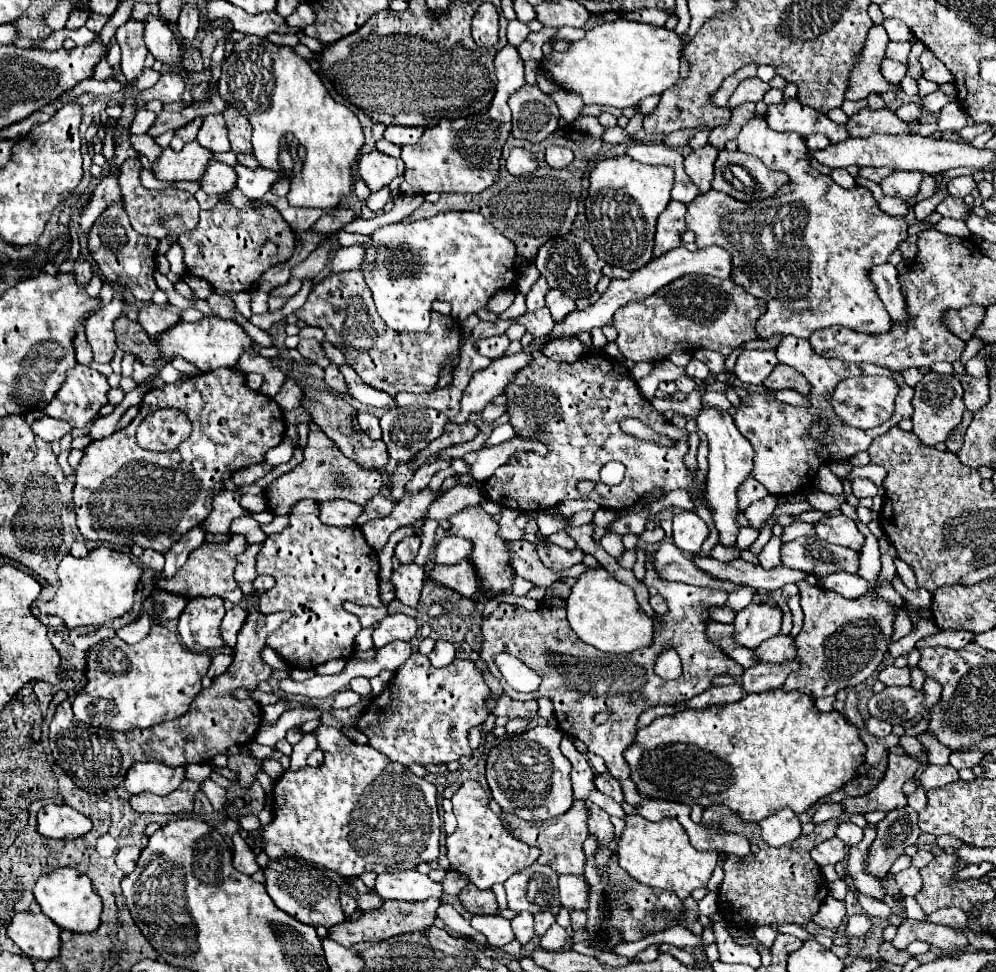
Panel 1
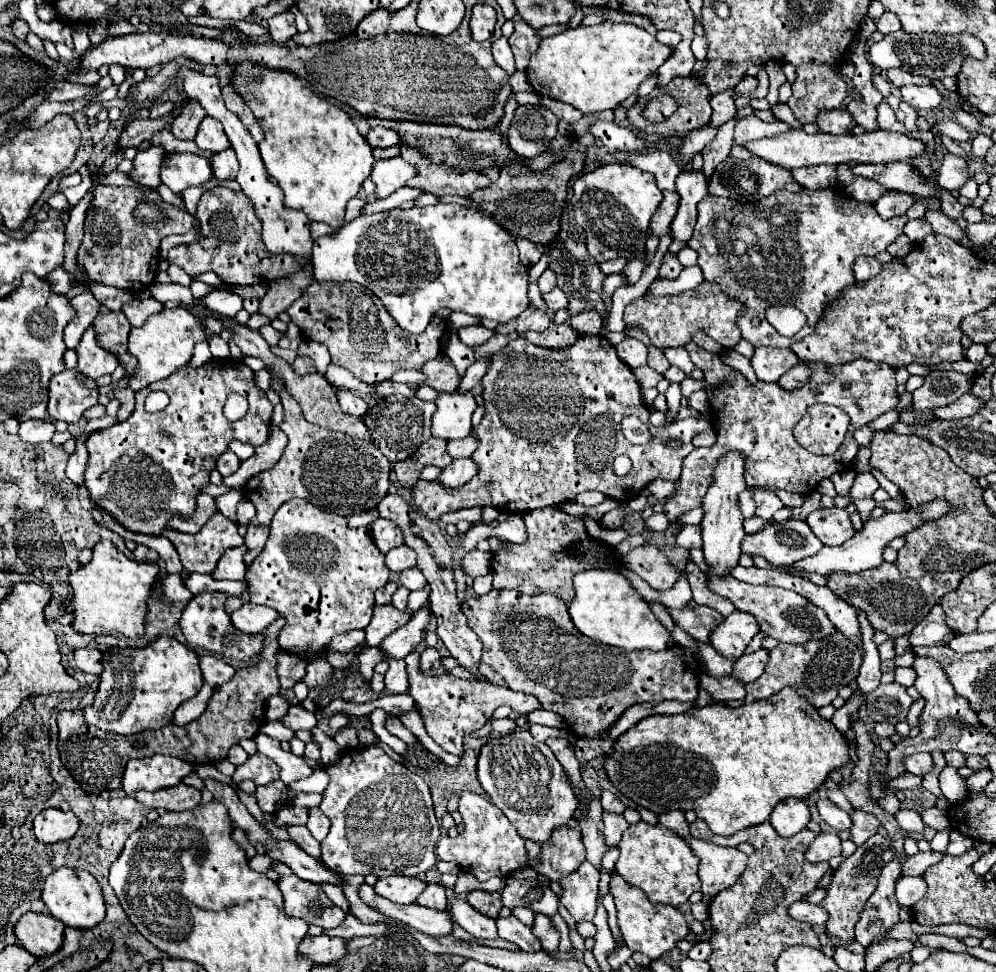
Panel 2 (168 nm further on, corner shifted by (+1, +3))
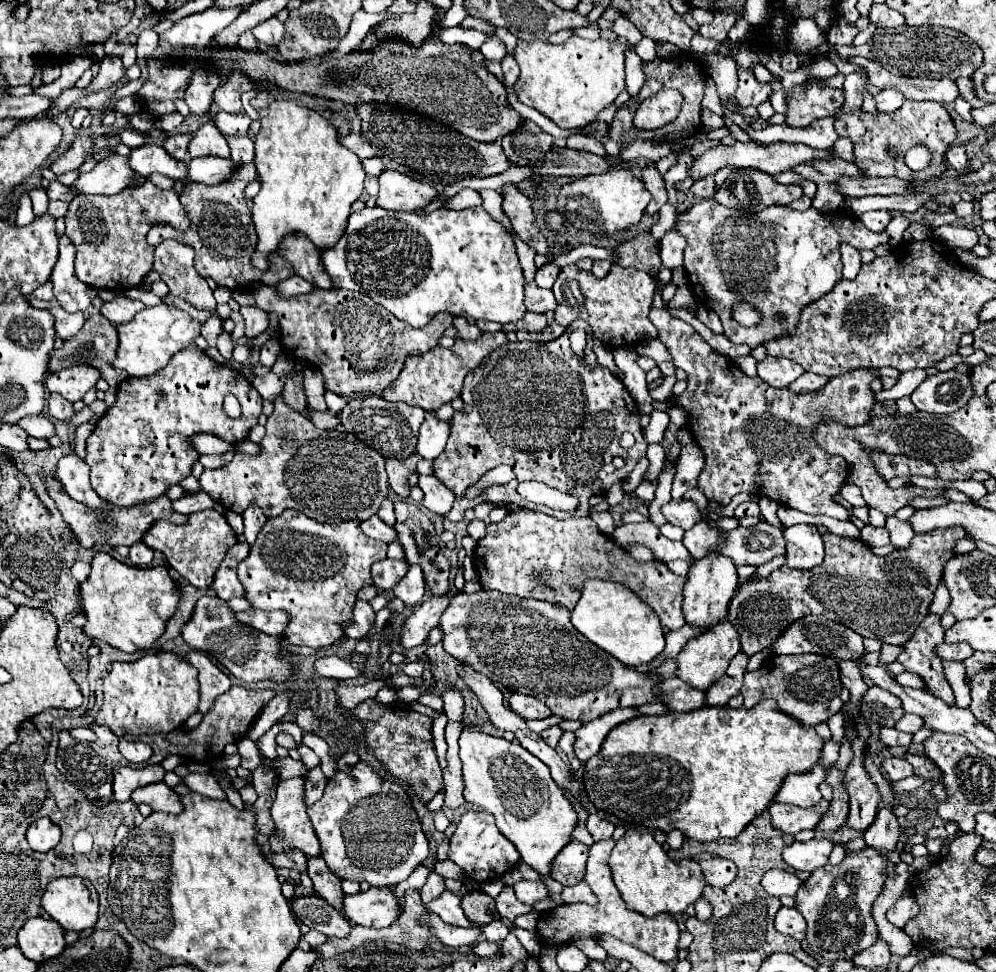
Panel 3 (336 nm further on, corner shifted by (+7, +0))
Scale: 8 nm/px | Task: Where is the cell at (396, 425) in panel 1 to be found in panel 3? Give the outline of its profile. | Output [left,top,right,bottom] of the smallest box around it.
[339,395,425,459]

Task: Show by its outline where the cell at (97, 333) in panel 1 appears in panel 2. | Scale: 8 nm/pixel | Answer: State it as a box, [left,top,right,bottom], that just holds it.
[77,328,119,378]

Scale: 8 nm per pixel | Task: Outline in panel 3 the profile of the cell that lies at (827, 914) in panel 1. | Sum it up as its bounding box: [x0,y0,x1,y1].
[775,907,805,941]

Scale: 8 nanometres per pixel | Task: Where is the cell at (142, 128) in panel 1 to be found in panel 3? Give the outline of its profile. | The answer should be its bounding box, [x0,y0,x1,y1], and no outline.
[155,113,183,133]

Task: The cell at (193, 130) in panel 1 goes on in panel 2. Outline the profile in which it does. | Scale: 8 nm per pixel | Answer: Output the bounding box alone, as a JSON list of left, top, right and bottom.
[171,102,207,140]

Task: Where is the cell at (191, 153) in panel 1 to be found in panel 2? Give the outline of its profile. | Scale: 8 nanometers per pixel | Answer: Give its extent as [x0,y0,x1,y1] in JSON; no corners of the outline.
[131,146,171,188]

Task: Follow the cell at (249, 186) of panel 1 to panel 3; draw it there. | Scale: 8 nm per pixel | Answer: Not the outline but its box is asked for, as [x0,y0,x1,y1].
[185,157,235,185]

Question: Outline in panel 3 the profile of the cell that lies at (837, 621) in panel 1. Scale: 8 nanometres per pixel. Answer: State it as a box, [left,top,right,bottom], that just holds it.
[741,655,843,727]

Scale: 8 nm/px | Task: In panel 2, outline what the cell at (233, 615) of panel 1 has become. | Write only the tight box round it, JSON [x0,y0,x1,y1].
[231,602,279,634]

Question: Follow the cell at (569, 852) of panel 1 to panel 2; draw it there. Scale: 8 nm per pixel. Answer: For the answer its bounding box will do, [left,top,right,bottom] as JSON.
[533,826,585,880]

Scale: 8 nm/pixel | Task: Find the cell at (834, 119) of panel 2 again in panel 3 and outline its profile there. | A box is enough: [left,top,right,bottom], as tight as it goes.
[785,79,839,127]

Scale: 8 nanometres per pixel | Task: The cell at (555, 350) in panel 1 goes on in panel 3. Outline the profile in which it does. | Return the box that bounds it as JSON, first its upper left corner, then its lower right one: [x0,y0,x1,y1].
[517,323,565,341]

